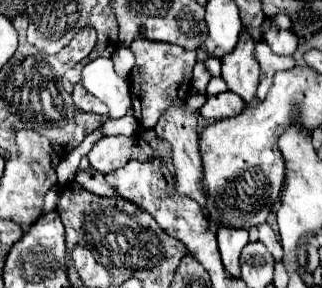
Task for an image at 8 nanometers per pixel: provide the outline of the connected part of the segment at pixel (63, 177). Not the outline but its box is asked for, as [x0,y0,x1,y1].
[56,126,102,186]

